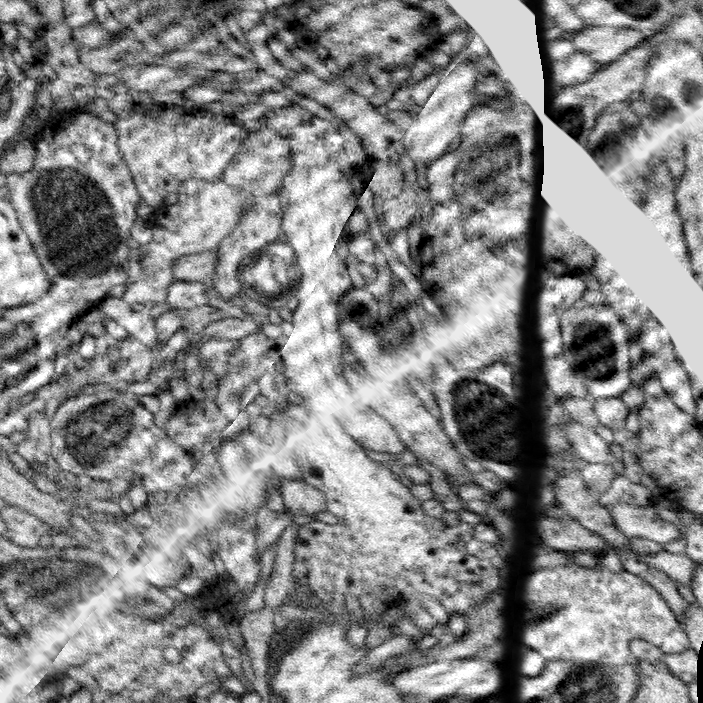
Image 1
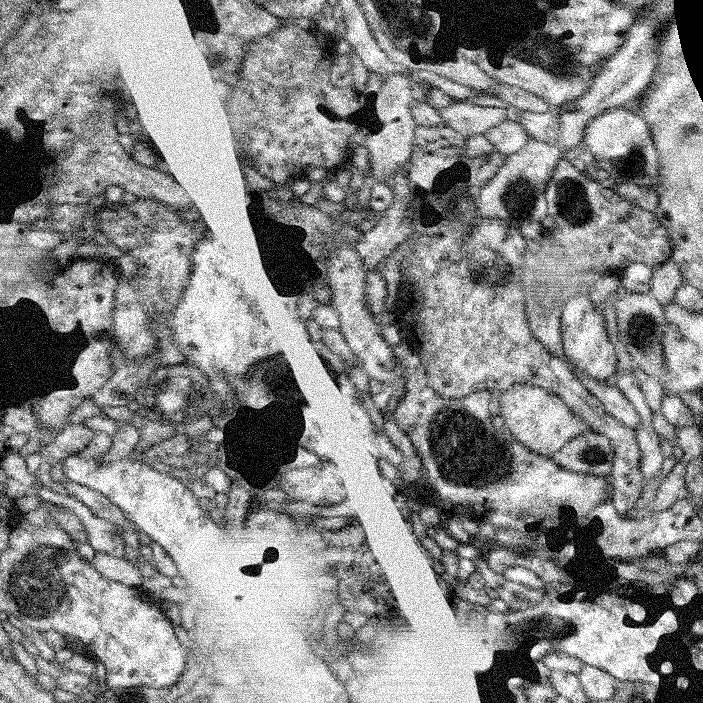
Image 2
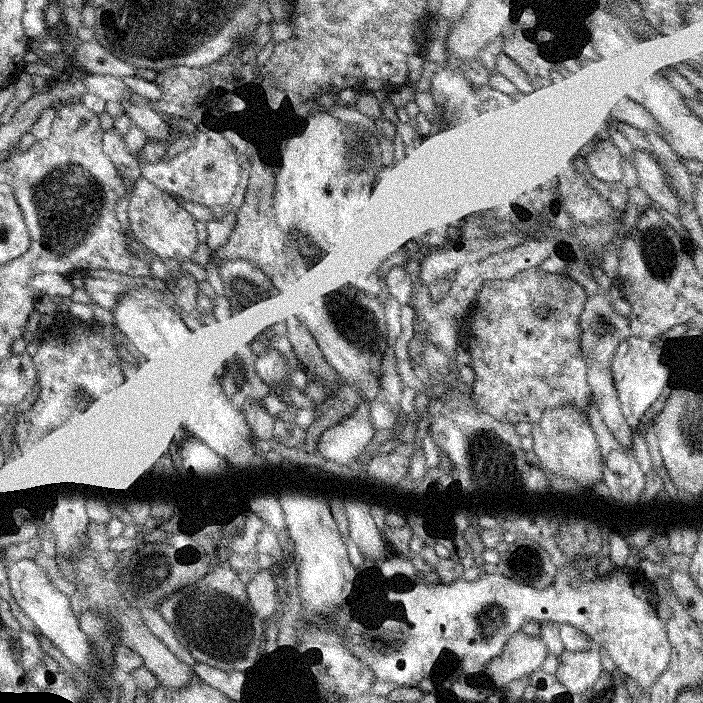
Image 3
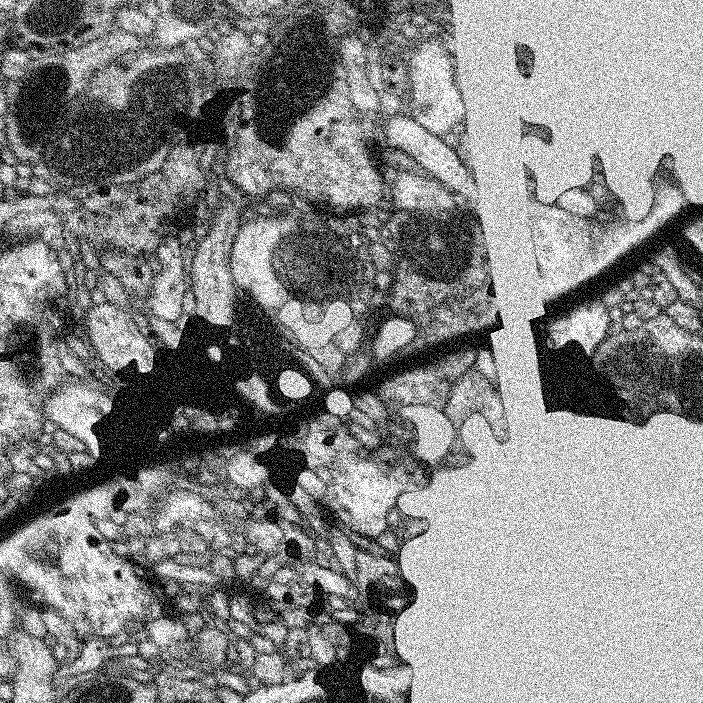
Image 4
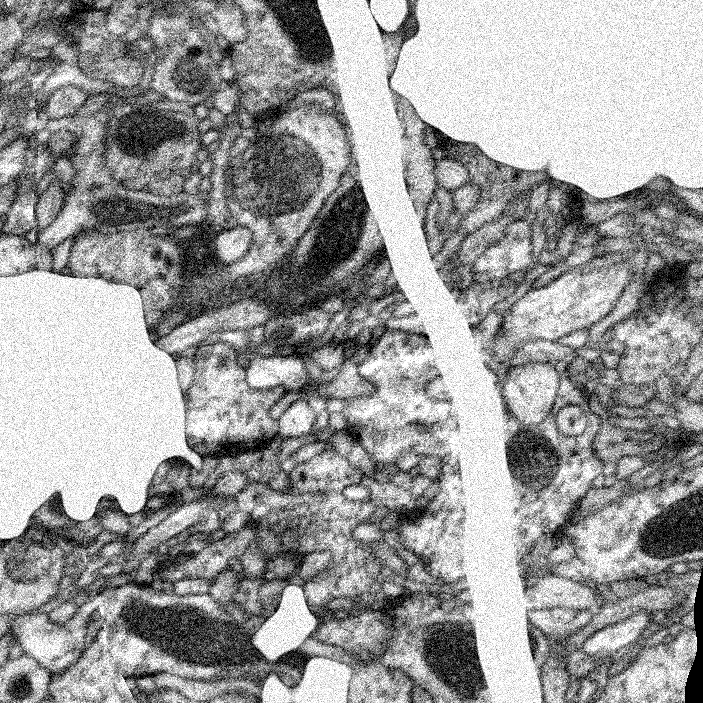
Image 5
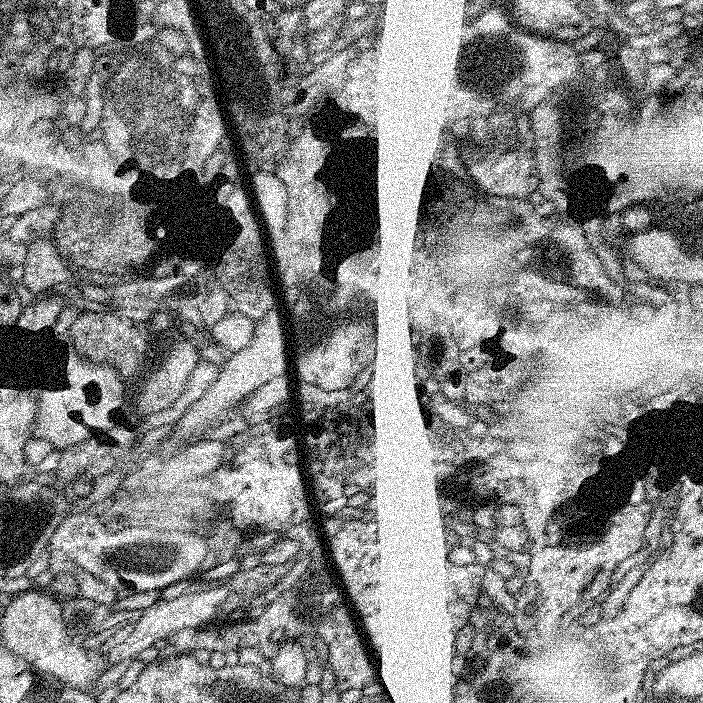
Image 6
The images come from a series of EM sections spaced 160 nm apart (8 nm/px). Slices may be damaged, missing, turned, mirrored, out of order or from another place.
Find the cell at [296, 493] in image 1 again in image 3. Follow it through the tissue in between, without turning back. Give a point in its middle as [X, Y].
[363, 533]

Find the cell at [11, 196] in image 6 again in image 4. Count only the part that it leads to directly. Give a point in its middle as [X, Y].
[574, 199]

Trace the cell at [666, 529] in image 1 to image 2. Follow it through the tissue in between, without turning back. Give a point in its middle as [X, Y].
[625, 540]

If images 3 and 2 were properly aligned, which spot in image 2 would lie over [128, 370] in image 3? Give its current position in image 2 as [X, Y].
[74, 509]

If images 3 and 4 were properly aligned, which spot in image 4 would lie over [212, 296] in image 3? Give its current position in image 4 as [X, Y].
[183, 415]

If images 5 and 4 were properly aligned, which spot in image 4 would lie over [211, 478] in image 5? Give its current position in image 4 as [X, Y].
[329, 551]

